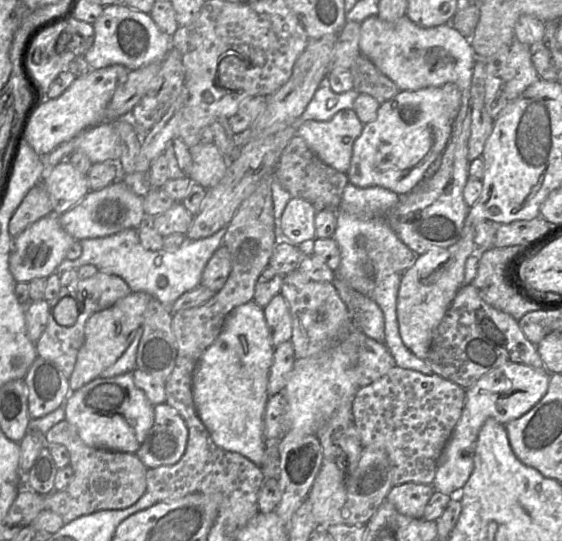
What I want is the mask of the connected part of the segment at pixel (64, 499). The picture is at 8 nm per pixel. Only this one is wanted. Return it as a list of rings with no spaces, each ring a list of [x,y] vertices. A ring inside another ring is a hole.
[[[62,420],[45,434],[46,444],[60,444],[70,454],[73,478],[66,488],[43,495],[44,508],[58,514],[65,524],[100,510],[119,510],[135,504],[146,492],[148,468],[135,453],[98,449],[86,445],[77,429]]]

